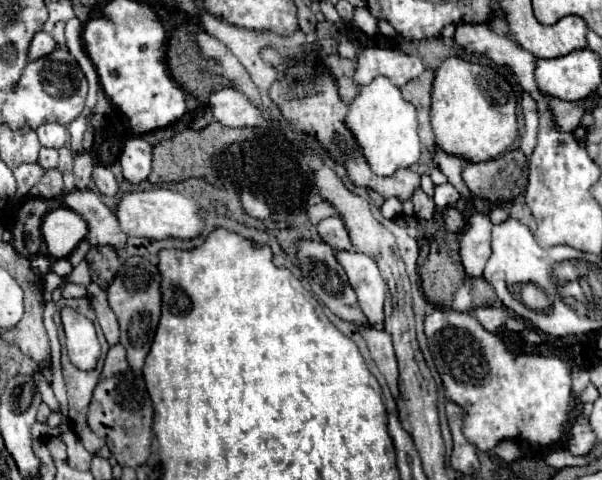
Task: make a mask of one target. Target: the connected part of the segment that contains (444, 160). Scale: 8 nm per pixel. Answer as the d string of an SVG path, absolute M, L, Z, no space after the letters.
M435 150L435 152L433 152L433 162L443 170L443 174L447 176L447 180L449 180L463 196L471 196L469 188L465 186L465 182L463 182L463 178L461 178L461 170L469 164L467 160L459 158L459 156L445 154L443 150Z

